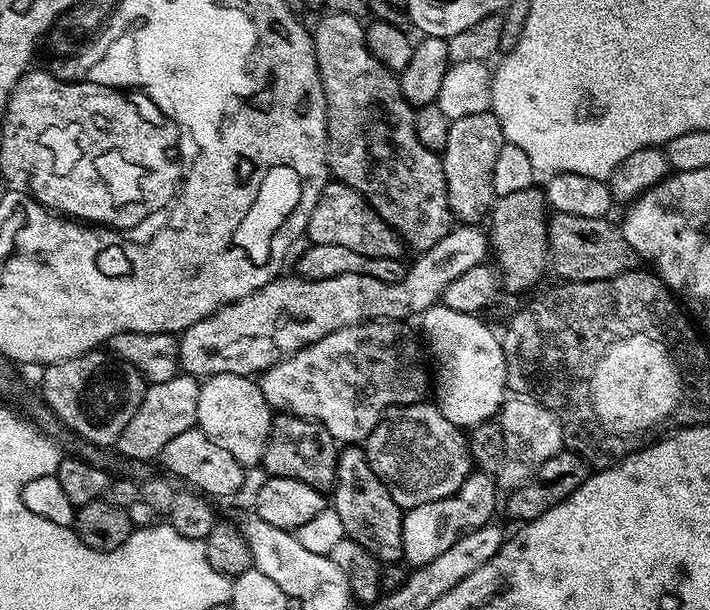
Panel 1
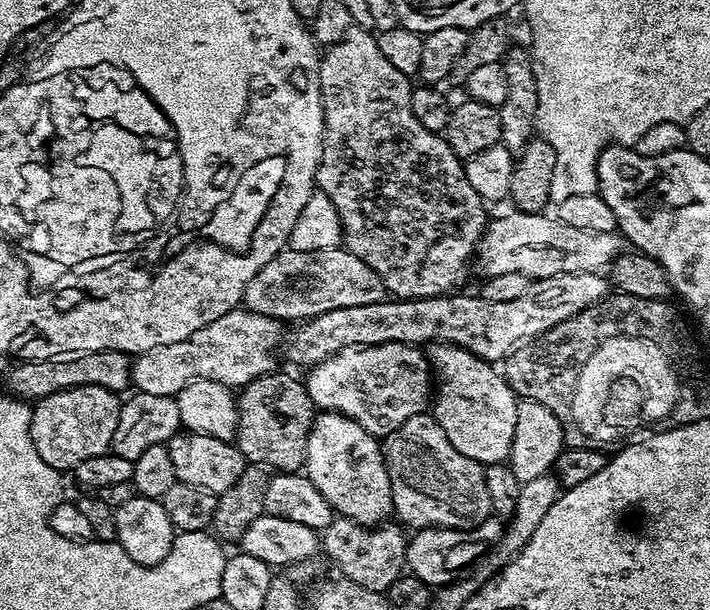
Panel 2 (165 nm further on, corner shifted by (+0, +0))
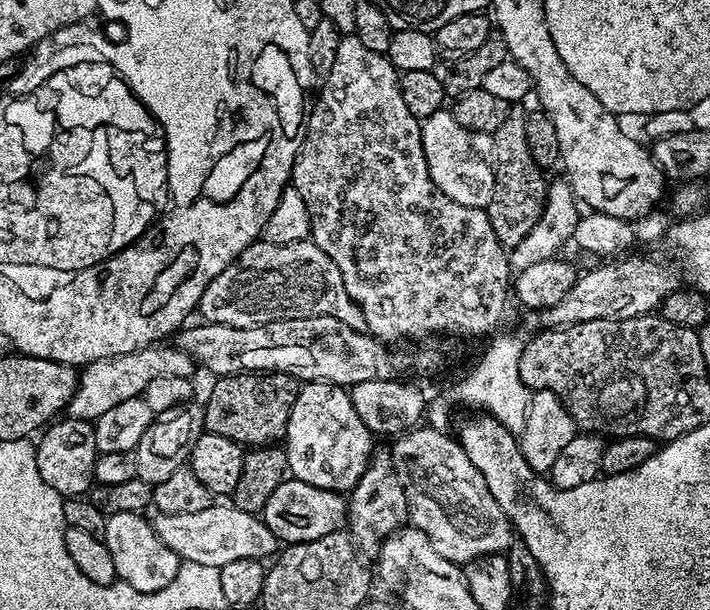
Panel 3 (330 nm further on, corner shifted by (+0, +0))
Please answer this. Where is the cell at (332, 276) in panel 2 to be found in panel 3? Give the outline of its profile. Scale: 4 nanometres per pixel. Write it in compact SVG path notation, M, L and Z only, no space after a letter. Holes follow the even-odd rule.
M311 239L290 242L289 244L252 244L218 278L214 278L202 294L198 312L207 323L225 324L235 328L248 328L252 324L265 324L275 320L290 318L310 318L311 316L329 316L346 322L351 328L364 328L364 312L360 305L353 302L346 290L346 282L342 282L342 270L334 266L330 254L322 250Z

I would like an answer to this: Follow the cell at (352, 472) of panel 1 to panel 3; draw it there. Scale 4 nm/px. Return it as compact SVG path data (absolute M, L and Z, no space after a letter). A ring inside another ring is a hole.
M309 380L299 385L294 406L290 410L288 431L282 441L282 447L288 454L288 470L295 479L310 482L310 486L318 486L322 490L351 493L354 486L366 474L366 466L374 451L374 433L358 418L358 410L354 410L349 389L339 384L330 384L327 380Z

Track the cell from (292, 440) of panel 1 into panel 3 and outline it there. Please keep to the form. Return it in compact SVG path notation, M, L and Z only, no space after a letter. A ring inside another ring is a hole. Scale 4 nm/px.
M247 370L243 372L237 372L235 376L222 376L215 381L216 385L208 392L208 400L203 401L204 406L204 422L203 427L209 432L214 434L222 434L222 438L230 438L235 444L241 446L272 446L277 442L283 441L287 431L288 423L290 422L290 410L294 406L294 398L296 397L298 391L298 380L297 377L287 373L287 372L270 372L267 374L257 374L254 372L249 372Z

